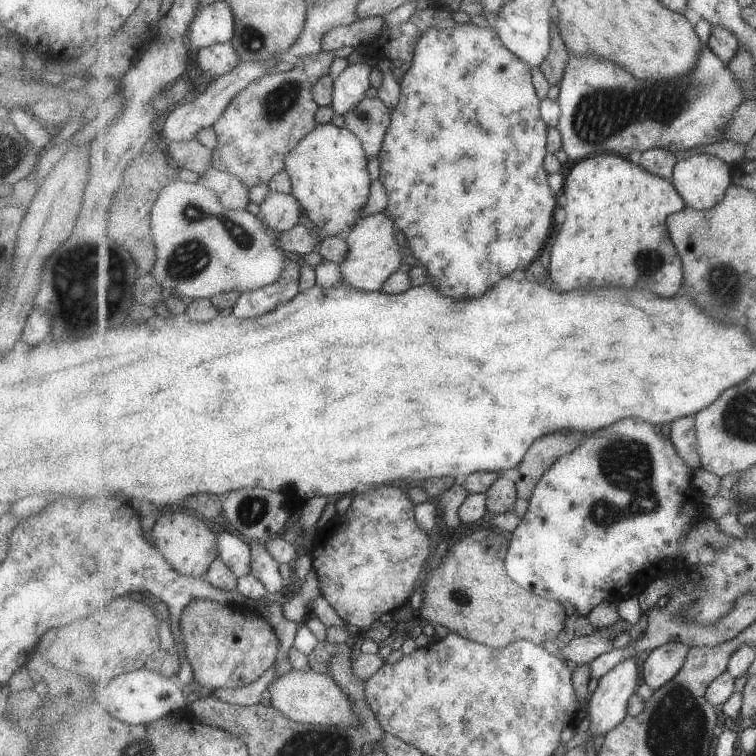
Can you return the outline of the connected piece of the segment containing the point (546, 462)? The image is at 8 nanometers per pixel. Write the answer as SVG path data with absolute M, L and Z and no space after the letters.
M559 430L559 432L542 436L533 444L518 469L520 473L516 480L518 497L514 513L519 518L522 519L528 513L533 491L537 488L537 483L545 476L545 472L559 458L577 450L587 437L575 430Z

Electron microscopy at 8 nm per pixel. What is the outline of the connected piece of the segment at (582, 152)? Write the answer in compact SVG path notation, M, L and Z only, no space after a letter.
M706 43L693 72L685 74L685 96L683 96L683 80L677 78L671 82L641 82L633 78L629 72L619 68L613 62L601 60L599 56L573 54L569 51L569 64L565 70L559 90L559 106L561 118L558 129L562 134L563 151L568 159L579 162L590 155L599 153L615 153L628 156L633 151L647 153L654 148L665 149L674 145L678 151L687 151L694 146L710 145L721 142L728 132L729 126L736 120L737 110L747 100L745 88L737 80L733 70L721 56L717 56Z

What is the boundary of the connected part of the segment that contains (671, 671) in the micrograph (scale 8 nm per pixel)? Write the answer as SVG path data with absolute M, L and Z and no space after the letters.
M670 642L653 650L642 665L642 679L657 690L681 672L692 648L681 642Z

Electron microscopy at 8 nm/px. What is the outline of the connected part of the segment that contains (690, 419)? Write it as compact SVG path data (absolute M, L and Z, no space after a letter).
M696 415L679 418L670 423L670 438L677 448L677 454L696 469L702 466L700 443L697 438Z

